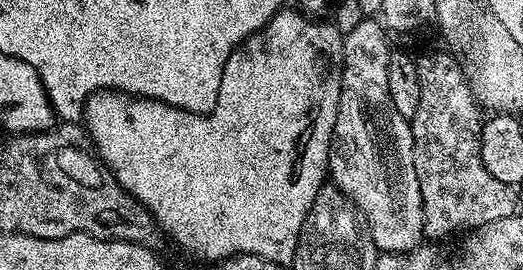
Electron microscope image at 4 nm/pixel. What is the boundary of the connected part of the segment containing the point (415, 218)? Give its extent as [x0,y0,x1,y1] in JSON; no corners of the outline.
[327,19,424,253]

